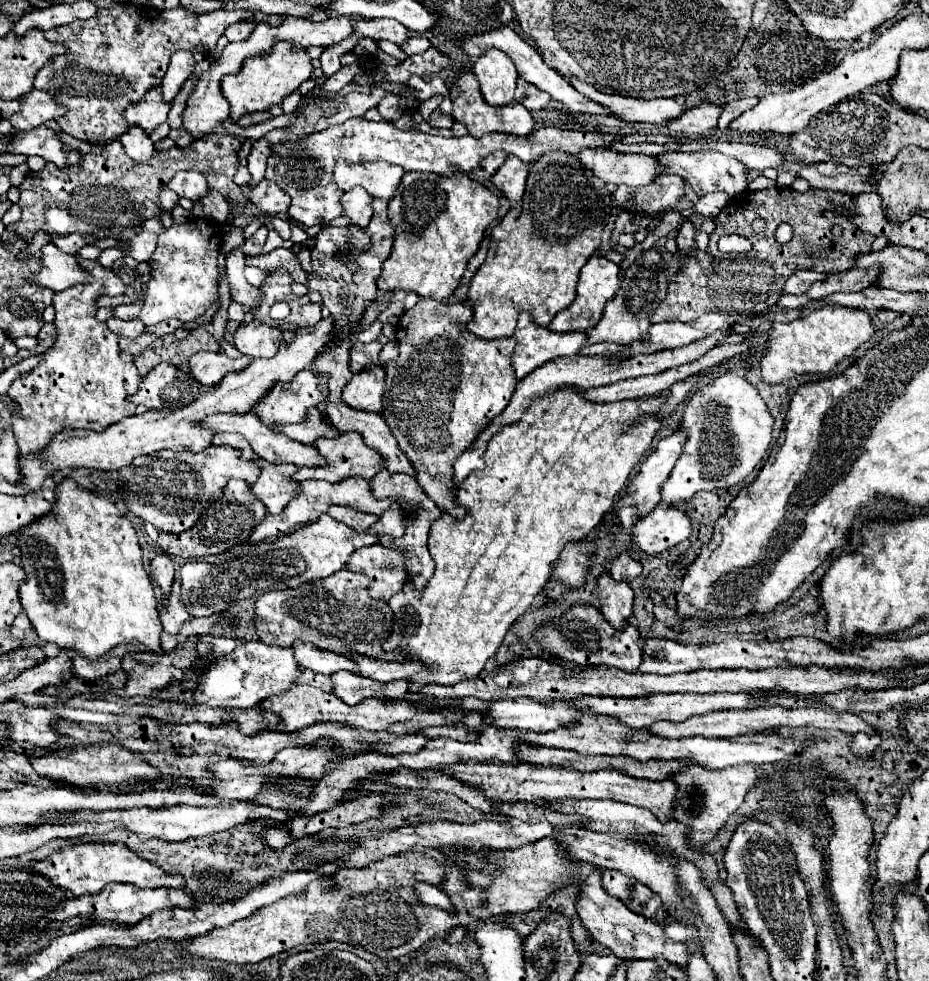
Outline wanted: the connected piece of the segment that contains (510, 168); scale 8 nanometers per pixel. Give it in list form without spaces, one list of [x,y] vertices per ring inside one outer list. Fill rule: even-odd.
[[[506,156],[506,162],[492,176],[492,184],[504,192],[504,196],[512,202],[512,208],[520,208],[528,174],[528,164],[524,164],[518,156]]]

